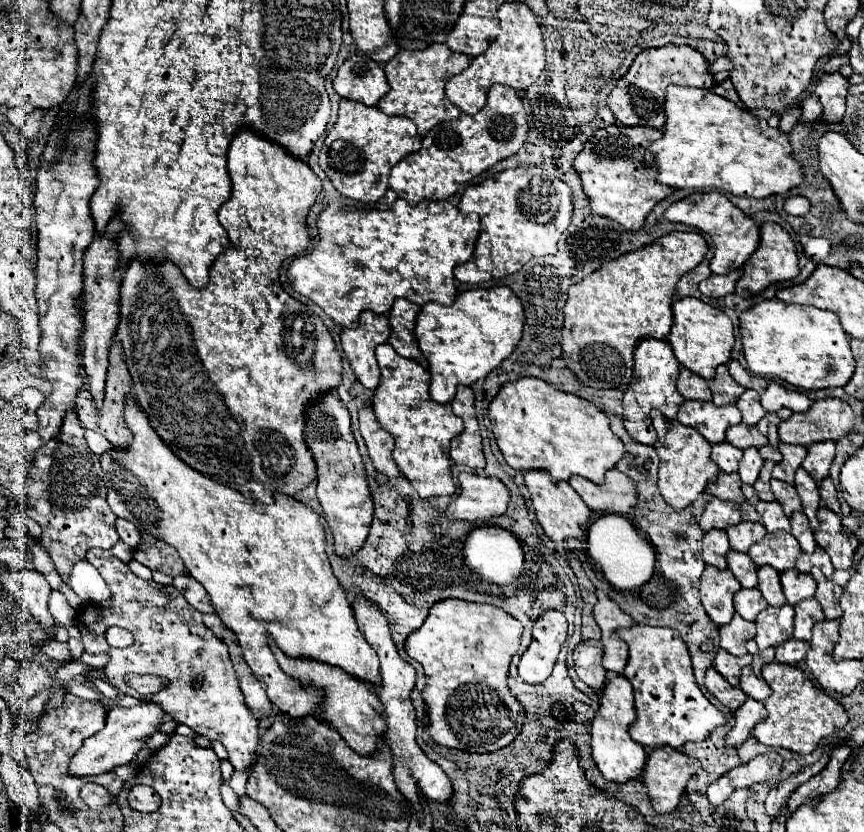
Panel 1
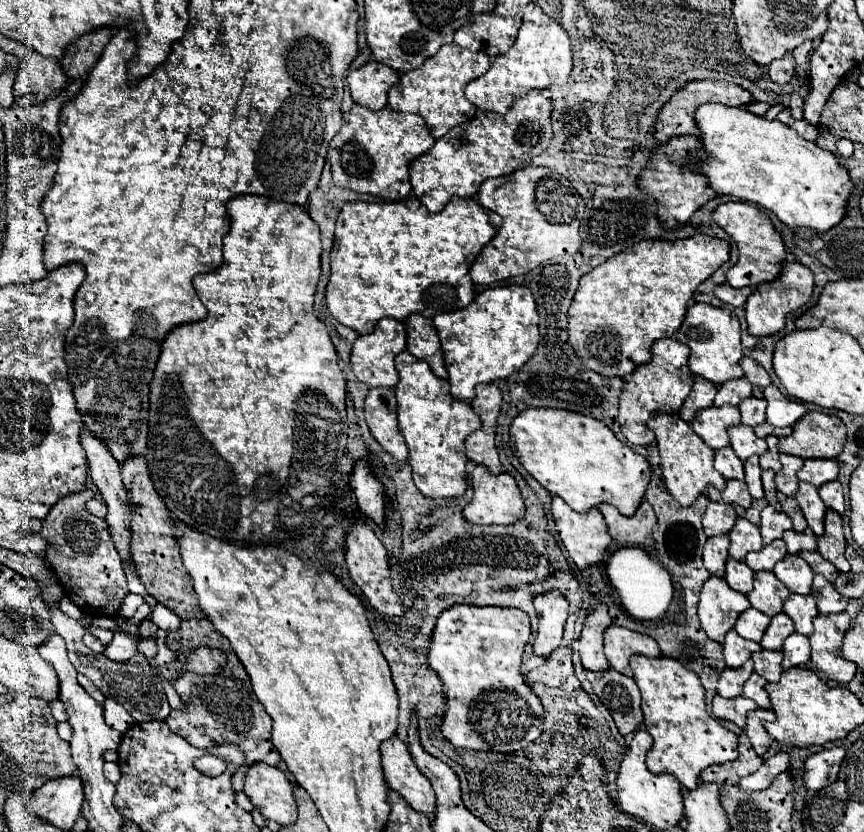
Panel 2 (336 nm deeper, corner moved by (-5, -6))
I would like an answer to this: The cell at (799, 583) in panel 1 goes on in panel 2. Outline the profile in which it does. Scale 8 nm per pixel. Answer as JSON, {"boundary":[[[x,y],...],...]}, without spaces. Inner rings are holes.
{"boundary":[[[787,555],[787,557],[783,557],[775,565],[773,573],[777,575],[777,579],[781,583],[787,585],[787,589],[791,593],[799,593],[799,595],[809,595],[811,593],[813,571],[811,571],[811,567],[799,555]]]}

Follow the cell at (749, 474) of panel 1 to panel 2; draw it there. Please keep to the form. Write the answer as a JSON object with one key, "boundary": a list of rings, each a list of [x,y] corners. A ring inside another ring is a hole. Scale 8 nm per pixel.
{"boundary":[[[749,457],[745,461],[745,483],[753,499],[763,499],[763,485],[761,485],[761,467],[759,457]]]}

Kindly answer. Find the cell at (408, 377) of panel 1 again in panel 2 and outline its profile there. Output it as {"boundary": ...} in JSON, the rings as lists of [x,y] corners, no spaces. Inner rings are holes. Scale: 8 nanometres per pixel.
{"boundary":[[[401,351],[395,357],[395,369],[399,373],[399,383],[395,385],[399,431],[409,447],[409,465],[417,489],[431,499],[461,497],[467,489],[467,455],[463,443],[469,433],[481,427],[479,417],[471,411],[469,403],[453,401],[447,383],[435,377],[429,365],[415,359],[409,351]]]}

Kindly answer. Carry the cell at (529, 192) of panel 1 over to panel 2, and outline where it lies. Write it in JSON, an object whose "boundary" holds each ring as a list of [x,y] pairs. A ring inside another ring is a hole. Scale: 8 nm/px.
{"boundary":[[[523,167],[509,177],[487,179],[479,189],[479,203],[499,213],[503,223],[471,265],[469,275],[477,285],[523,275],[547,259],[579,251],[579,213],[585,209],[585,203],[563,175],[547,167]]]}

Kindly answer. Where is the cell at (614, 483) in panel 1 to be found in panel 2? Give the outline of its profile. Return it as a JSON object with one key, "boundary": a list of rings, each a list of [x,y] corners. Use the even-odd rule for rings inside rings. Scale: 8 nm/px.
{"boundary":[[[643,501],[635,511],[635,515],[631,517],[625,517],[609,503],[601,503],[597,509],[605,517],[609,533],[615,541],[633,543],[637,547],[649,547],[653,543],[651,533],[653,533],[653,525],[657,523],[657,515],[647,501]]]}

